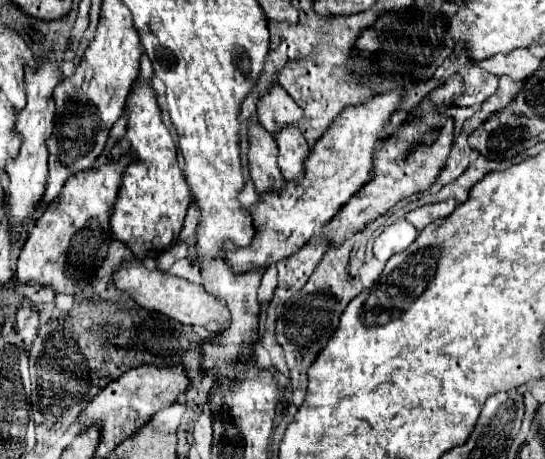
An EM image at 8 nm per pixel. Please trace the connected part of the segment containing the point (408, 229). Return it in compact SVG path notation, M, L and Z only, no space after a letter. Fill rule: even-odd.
M407 220L395 222L395 224L387 226L375 238L375 244L373 244L375 258L381 262L387 262L391 256L407 250L415 238L417 238L417 230Z

